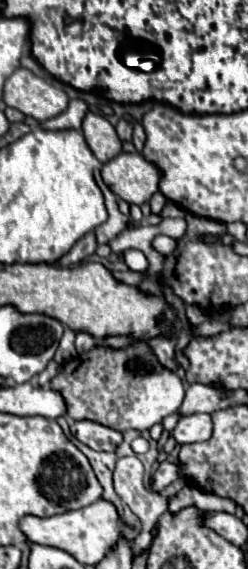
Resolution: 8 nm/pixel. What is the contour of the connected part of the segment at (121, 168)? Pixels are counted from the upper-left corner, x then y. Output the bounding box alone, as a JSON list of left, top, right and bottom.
[102,152,162,206]

